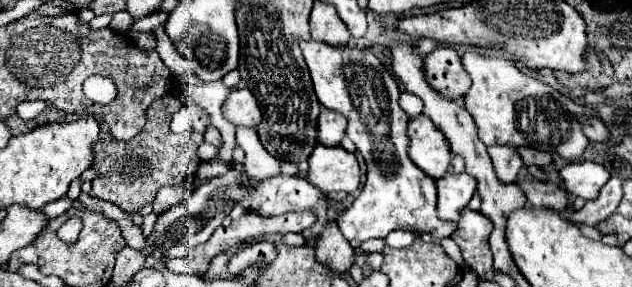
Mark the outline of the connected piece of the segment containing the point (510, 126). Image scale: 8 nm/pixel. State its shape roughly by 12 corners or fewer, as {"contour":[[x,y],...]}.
{"contour":[[469,51],[465,109],[489,145],[529,145],[517,125],[527,97],[573,99],[503,57]]}

